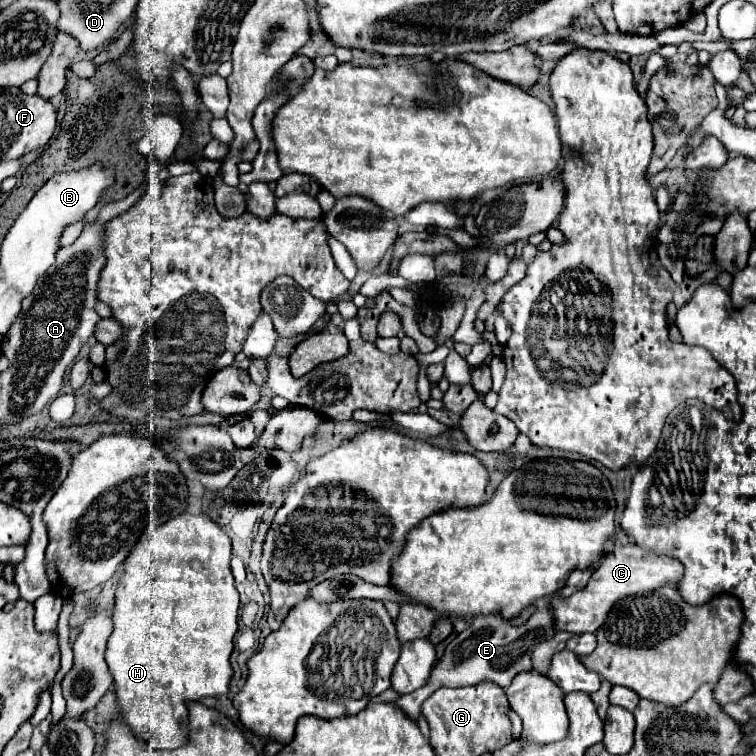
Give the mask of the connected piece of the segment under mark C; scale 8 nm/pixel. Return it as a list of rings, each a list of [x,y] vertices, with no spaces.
[[[635,543],[629,545],[615,545],[613,553],[609,553],[601,565],[593,571],[587,585],[579,591],[575,591],[571,597],[553,595],[549,599],[551,611],[553,611],[553,623],[557,631],[569,631],[575,635],[581,633],[595,633],[599,625],[603,625],[603,619],[607,619],[607,611],[615,605],[615,601],[623,599],[623,595],[633,593],[647,593],[655,587],[675,587],[679,581],[679,575],[683,575],[683,565],[677,559],[647,555],[645,551],[639,551]]]

